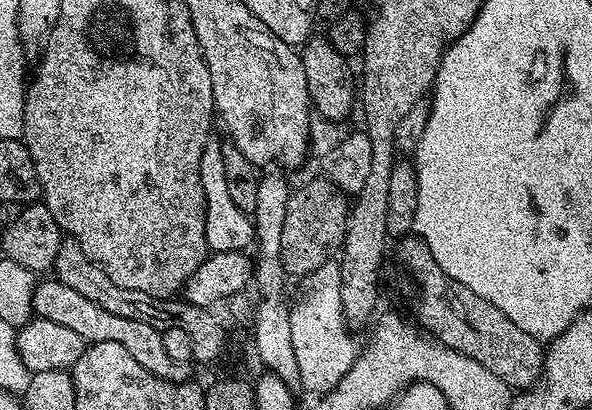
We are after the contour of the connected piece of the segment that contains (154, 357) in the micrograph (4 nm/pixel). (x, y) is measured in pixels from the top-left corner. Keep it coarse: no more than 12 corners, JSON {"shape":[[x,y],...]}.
{"shape":[[41,279],[33,311],[86,343],[119,343],[168,381],[194,366],[163,347],[149,321],[103,311],[67,283]]}

